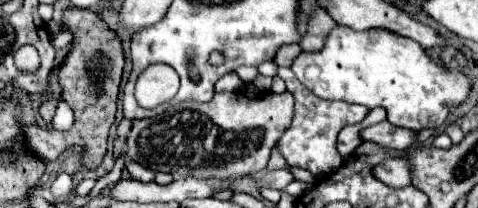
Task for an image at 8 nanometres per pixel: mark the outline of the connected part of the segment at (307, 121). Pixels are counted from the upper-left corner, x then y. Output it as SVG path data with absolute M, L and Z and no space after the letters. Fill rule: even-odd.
M278 68L278 76L286 82L288 92L292 92L294 94L294 100L296 100L292 124L290 124L290 128L284 132L284 136L278 142L278 148L280 148L282 156L286 158L286 162L290 166L304 168L304 170L312 172L314 176L328 176L328 174L336 172L336 168L340 168L343 161L343 157L336 148L338 132L344 126L358 124L360 120L364 120L364 116L368 114L368 108L364 108L362 104L328 102L328 100L322 100L322 98L314 96L294 76L294 72L290 68Z

